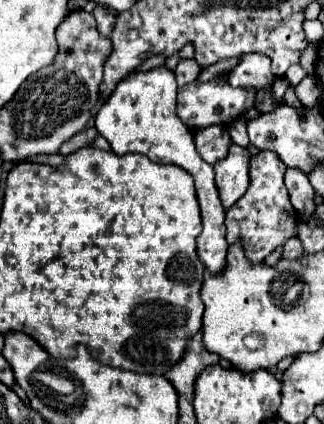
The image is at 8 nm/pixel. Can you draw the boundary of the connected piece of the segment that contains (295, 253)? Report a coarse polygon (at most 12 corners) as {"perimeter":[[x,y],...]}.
{"perimeter":[[289,240],[283,258],[299,260],[303,256],[301,240]]}

